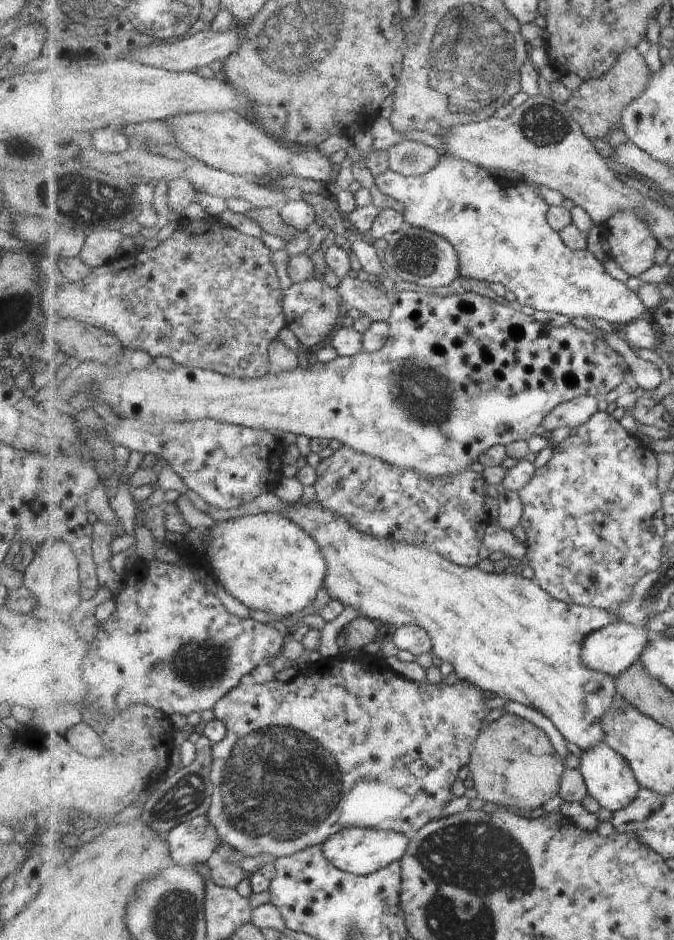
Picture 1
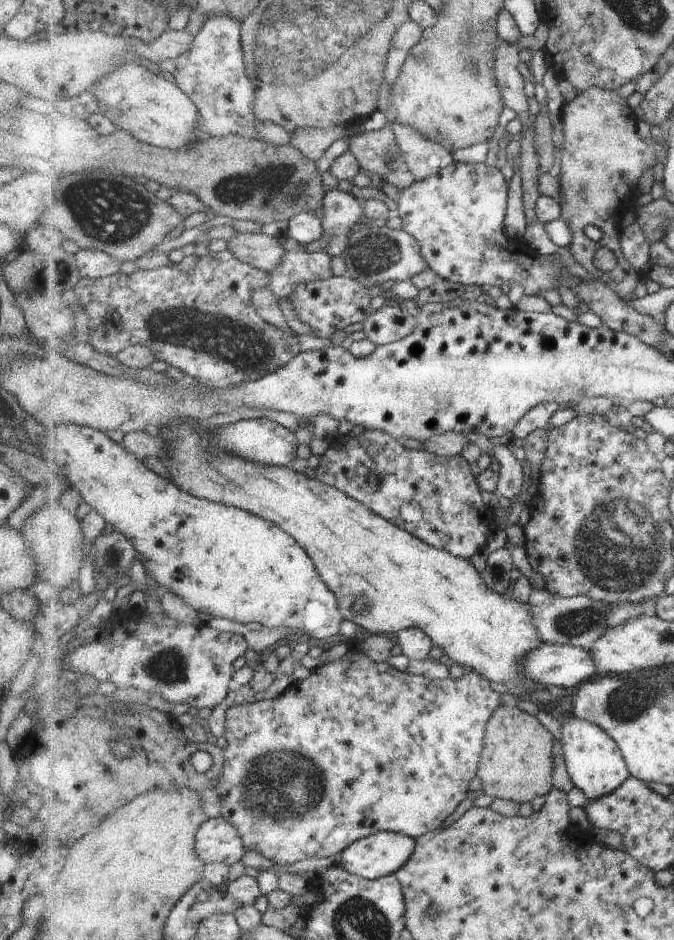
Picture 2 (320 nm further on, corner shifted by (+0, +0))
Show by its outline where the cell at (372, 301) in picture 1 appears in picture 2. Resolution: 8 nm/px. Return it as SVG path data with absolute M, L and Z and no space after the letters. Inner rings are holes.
M287 251L279 266L270 272L269 288L279 299L291 297L303 283L322 281L333 277L331 255L325 251L307 253Z

